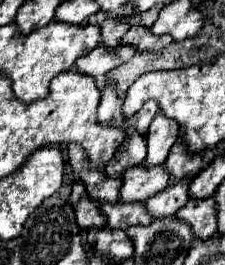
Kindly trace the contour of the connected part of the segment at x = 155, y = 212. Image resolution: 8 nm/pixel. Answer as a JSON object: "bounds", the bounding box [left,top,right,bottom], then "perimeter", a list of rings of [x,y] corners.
{"bounds":[146,182,190,218],"perimeter":[[[178,182],[178,186],[168,186],[162,194],[154,194],[154,198],[148,198],[146,206],[148,206],[152,218],[164,218],[164,216],[176,214],[188,200],[186,186],[190,186],[190,184]]]}

